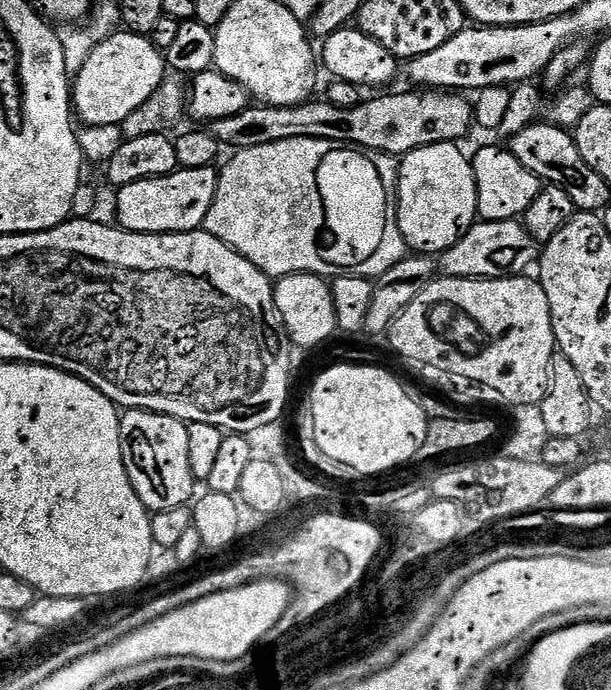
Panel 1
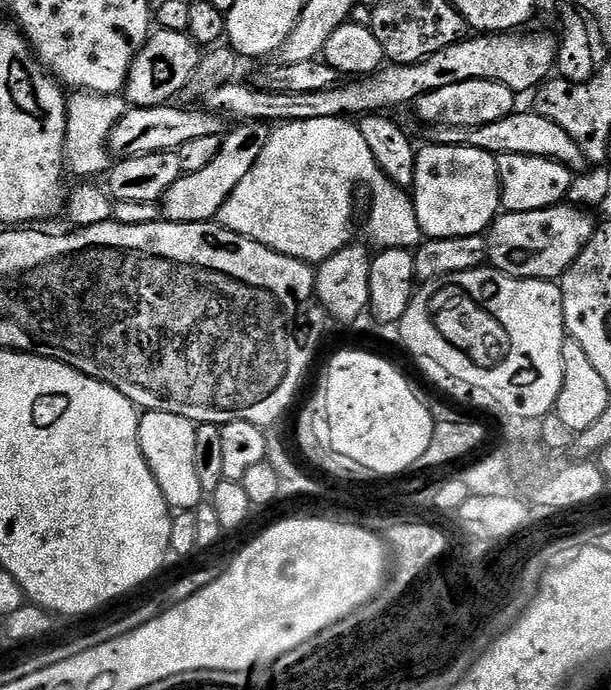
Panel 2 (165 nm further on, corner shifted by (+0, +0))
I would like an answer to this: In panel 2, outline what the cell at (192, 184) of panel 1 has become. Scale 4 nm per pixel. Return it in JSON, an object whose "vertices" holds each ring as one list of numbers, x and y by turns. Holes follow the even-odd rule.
{"vertices":[[240,122,235,125,236,129,229,131,221,139,218,155,214,162,206,166,206,170,194,170,185,172,170,186,164,194,163,200,159,201,163,219,171,224,203,224,212,222,219,217,220,208,230,198,234,186,254,170,254,162,258,162,258,154,268,141,269,125,264,122],[232,132,232,133,231,133]]}

